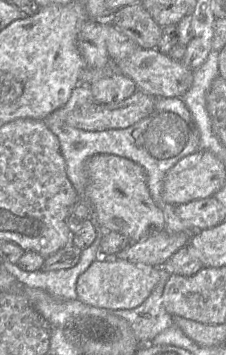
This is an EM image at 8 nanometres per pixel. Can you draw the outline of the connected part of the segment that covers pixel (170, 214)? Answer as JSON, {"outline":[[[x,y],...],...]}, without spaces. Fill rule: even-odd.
{"outline":[[[78,84],[72,90],[69,100],[61,108],[55,110],[48,115],[43,121],[50,131],[52,131],[59,139],[61,154],[66,162],[66,173],[72,183],[77,195],[78,200],[86,202],[89,206],[89,201],[85,198],[84,193],[87,185],[86,163],[88,160],[97,154],[113,154],[120,157],[127,158],[136,164],[140,165],[147,174],[147,185],[149,193],[153,201],[159,206],[165,218],[164,230],[169,233],[177,233],[187,231],[194,233],[198,230],[188,229],[187,225],[177,216],[175,206],[165,203],[162,199],[163,181],[166,173],[183,157],[196,152],[200,144],[200,132],[195,119],[191,112],[185,105],[181,97],[156,97],[154,106],[150,114],[136,123],[126,128],[120,129],[106,129],[102,131],[86,131],[78,128],[71,127],[66,124],[68,115],[77,107],[86,103],[95,102],[90,89],[90,85]]]}

